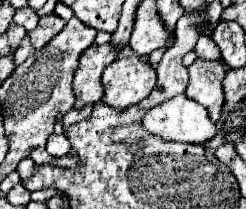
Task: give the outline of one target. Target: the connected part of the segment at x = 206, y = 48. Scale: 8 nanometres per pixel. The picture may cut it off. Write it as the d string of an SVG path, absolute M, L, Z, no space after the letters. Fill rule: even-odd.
M202 34L200 40L196 42L196 54L198 58L204 58L204 60L222 60L222 54L220 54L220 48L216 48L216 44L212 42L210 36Z

